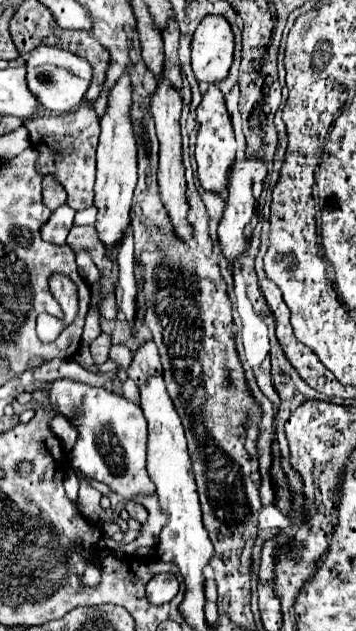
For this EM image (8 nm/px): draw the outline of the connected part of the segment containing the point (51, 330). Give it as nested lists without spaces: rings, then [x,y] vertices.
[[[41,313],[36,319],[37,334],[45,343],[55,341],[65,325],[67,323],[63,319],[55,318],[48,313]]]

